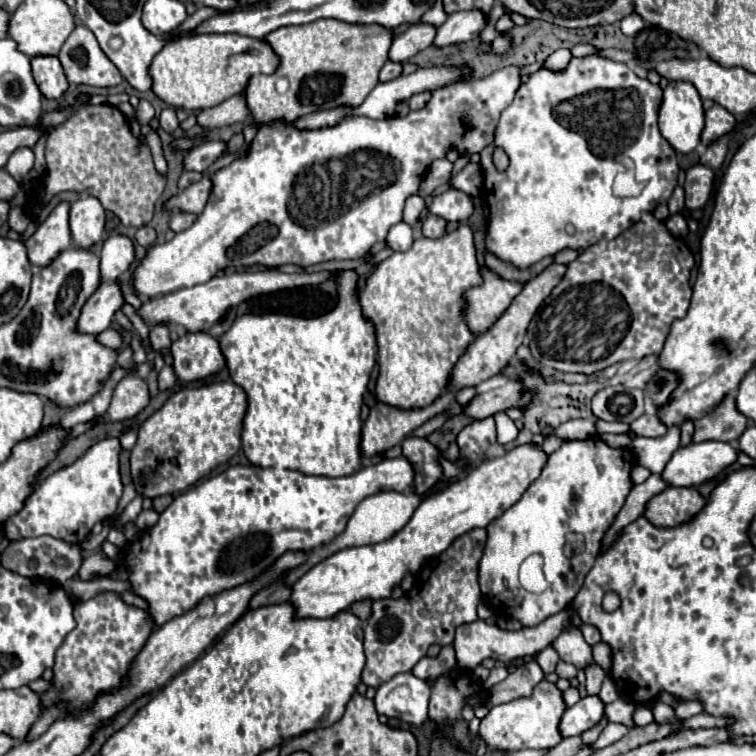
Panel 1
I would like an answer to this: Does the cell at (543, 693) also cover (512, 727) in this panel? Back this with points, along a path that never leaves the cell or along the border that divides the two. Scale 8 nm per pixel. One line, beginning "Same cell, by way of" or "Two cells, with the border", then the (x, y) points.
Same cell, by way of (541, 713)

